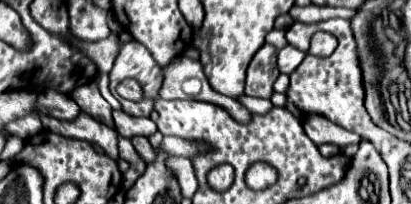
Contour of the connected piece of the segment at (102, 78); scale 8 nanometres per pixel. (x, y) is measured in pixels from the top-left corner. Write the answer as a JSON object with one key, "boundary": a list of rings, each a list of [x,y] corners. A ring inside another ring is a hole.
{"boundary":[[[98,73],[96,83],[98,83],[98,87],[100,87],[102,97],[112,105],[112,109],[120,109],[120,103],[116,101],[116,97],[114,97],[114,95],[110,93],[110,89],[108,89],[108,73]]]}

